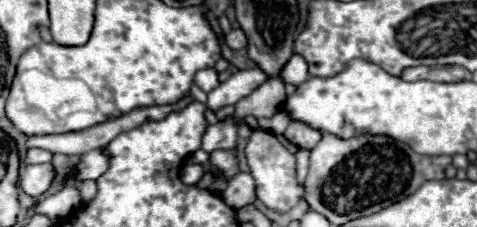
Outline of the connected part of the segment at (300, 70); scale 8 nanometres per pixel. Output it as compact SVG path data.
M294 53L288 63L282 67L282 71L278 73L278 77L284 81L284 83L292 83L292 85L300 85L304 83L304 79L308 79L308 63L302 55Z

